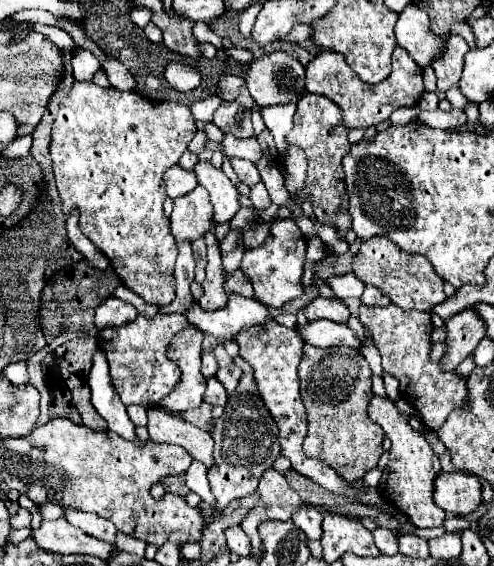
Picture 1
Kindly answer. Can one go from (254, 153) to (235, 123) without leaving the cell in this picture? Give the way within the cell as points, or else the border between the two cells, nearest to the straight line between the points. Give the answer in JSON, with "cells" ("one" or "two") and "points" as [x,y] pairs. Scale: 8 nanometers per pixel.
{"cells":"two","points":[[224,133],[232,134],[233,137],[241,139],[248,139],[255,136]]}

